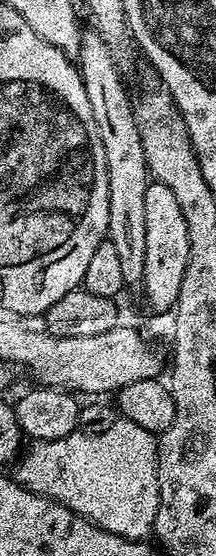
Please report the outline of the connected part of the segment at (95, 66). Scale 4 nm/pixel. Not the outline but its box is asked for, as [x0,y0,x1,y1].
[76,32,152,286]

